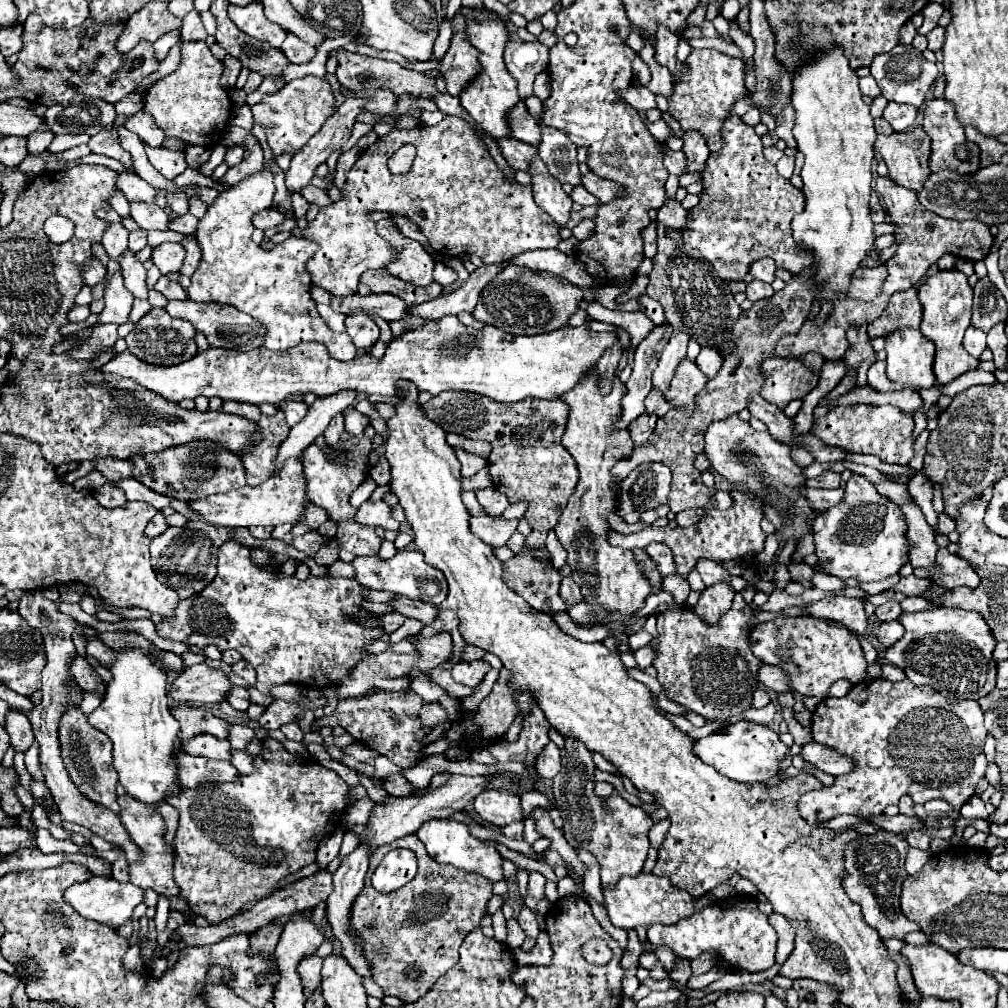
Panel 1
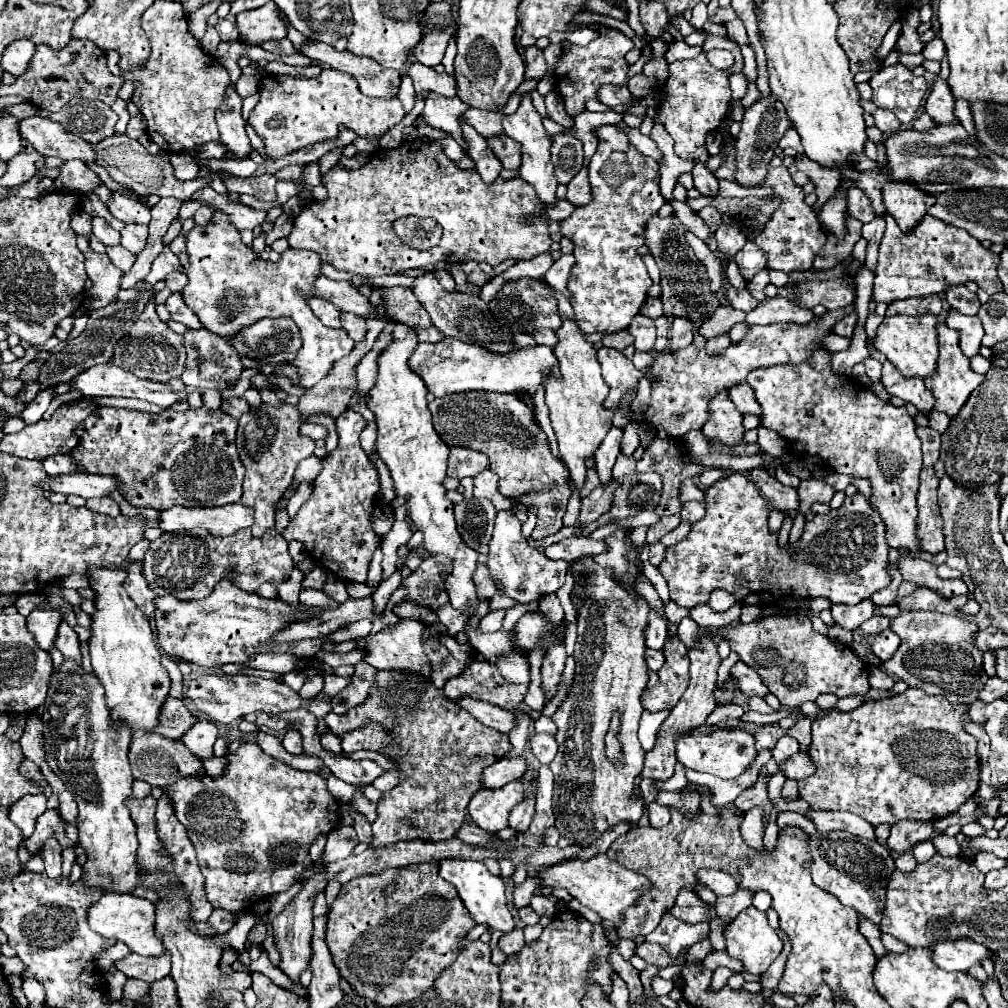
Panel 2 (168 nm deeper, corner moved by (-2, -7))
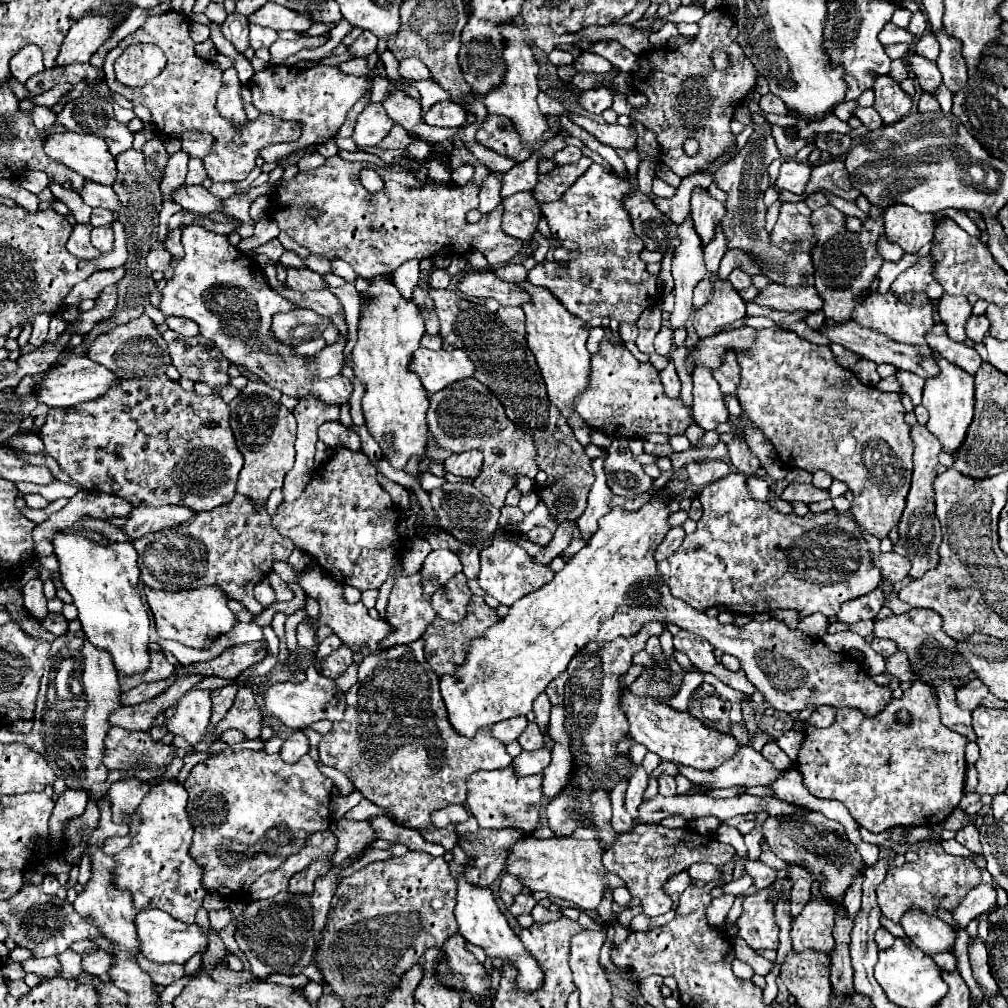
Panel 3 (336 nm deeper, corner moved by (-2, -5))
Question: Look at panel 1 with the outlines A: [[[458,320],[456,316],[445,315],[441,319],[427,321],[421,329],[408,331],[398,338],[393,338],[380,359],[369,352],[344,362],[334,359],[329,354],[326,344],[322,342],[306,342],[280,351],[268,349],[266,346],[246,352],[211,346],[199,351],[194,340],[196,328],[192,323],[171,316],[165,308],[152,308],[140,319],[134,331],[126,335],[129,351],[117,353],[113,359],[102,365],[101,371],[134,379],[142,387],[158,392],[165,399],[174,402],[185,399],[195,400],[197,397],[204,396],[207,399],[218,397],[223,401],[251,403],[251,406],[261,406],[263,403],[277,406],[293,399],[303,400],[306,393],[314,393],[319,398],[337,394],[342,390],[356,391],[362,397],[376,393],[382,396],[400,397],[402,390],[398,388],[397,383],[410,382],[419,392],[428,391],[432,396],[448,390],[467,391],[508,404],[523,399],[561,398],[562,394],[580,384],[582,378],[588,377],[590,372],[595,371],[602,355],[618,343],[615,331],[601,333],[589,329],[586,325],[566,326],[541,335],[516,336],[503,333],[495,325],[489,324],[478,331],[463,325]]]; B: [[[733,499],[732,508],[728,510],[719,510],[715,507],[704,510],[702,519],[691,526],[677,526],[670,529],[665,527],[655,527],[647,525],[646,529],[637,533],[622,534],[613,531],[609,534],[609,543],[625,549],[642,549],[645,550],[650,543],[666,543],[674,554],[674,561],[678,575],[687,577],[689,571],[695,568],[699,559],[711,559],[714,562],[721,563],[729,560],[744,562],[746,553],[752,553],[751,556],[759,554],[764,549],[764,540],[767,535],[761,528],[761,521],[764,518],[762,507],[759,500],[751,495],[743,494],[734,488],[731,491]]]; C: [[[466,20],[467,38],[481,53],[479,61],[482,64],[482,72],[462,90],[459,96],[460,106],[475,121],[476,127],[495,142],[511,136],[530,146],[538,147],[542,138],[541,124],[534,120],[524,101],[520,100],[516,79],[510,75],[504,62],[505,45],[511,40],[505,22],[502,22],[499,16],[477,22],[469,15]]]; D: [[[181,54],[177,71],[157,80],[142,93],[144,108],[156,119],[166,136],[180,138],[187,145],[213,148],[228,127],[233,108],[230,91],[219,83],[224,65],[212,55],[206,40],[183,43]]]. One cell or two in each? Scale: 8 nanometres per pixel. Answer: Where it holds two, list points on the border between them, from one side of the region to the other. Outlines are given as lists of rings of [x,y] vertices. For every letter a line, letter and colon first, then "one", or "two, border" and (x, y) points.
A: two, border (128, 351), (145, 362), (164, 365), (176, 364), (199, 352)
B: one
C: two, border (520, 100), (508, 112), (508, 122), (512, 129), (512, 135)
D: one

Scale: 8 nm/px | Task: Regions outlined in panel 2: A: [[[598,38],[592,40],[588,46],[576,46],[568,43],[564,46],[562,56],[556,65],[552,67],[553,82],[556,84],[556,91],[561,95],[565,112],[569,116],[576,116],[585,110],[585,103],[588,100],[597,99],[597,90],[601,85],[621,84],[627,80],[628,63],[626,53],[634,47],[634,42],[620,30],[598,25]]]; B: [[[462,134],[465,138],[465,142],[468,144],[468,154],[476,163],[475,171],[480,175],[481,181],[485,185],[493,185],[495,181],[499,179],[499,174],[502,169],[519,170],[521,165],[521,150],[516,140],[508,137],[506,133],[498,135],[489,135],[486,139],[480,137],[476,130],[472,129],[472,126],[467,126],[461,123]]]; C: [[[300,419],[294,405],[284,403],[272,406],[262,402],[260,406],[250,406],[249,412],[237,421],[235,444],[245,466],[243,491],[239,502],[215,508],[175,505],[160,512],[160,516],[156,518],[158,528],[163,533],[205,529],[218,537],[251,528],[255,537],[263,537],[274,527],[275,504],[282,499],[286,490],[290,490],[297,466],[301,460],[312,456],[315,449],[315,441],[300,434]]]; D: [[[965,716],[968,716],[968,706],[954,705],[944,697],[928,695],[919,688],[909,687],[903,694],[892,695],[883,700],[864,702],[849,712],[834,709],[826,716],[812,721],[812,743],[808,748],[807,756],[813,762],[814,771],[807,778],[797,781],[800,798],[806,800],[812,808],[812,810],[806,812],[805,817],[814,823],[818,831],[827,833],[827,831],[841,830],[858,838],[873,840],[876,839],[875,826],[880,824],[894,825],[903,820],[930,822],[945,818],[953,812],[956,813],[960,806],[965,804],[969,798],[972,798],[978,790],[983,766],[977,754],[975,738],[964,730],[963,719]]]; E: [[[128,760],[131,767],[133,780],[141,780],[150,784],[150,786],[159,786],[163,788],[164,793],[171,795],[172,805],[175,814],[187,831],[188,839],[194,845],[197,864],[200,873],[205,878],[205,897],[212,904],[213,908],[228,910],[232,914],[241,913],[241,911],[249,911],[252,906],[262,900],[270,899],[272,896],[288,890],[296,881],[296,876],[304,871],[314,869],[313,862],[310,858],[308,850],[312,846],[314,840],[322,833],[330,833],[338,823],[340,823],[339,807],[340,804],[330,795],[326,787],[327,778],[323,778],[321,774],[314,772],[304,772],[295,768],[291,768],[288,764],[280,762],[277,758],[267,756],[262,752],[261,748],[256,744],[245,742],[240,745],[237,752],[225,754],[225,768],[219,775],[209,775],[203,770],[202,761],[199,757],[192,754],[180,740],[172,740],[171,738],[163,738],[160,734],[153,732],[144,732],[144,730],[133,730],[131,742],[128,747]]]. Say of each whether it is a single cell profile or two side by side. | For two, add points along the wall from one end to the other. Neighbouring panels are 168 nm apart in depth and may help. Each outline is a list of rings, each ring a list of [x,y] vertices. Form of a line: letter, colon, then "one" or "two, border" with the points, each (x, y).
A: one
B: two, border (486, 139), (487, 147), (497, 157), (503, 168)
C: two, border (239, 500), (241, 503), (247, 504), (252, 510), (251, 527)
D: two, border (812, 809), (847, 810), (859, 815), (874, 827)
E: two, border (205, 774), (177, 778), (163, 788)

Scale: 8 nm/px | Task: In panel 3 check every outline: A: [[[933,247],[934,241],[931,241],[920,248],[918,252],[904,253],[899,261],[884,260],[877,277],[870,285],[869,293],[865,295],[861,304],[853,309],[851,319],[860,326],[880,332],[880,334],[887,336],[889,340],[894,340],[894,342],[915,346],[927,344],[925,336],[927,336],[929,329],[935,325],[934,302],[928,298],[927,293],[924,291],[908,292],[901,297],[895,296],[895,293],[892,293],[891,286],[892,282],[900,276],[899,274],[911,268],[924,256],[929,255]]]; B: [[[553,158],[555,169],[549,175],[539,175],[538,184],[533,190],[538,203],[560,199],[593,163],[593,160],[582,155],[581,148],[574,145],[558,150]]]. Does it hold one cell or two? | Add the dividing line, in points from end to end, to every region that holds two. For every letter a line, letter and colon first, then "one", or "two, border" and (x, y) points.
A: two, border (877, 276), (876, 289), (880, 293), (890, 289)
B: two, border (582, 155), (576, 161), (556, 166)

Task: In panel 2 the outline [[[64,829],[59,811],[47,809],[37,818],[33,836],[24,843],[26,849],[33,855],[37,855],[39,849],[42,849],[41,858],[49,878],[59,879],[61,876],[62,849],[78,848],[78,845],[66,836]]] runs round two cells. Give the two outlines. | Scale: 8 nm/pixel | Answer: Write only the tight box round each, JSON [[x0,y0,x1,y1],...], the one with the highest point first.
[[24,809,78,855],[41,839,63,879]]

